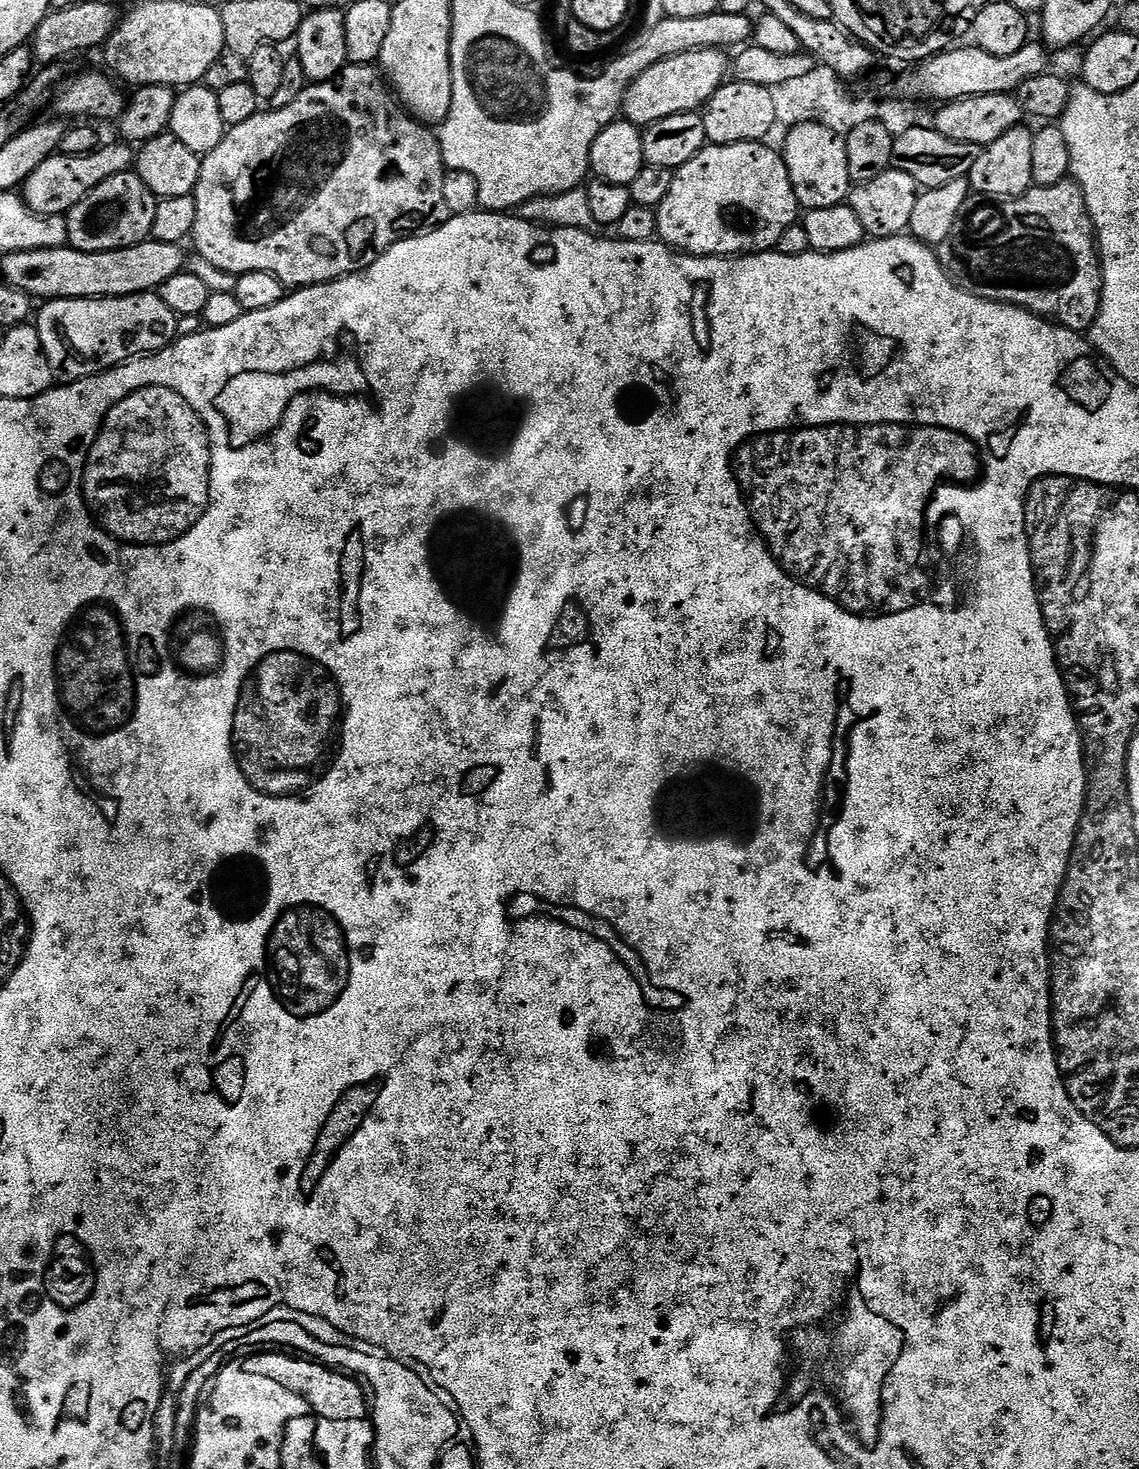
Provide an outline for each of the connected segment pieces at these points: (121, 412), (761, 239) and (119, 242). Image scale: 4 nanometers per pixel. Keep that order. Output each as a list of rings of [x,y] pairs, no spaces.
[[[143,388],[124,396],[108,412],[84,463],[84,502],[104,531],[125,544],[159,546],[177,540],[200,521],[210,498],[210,438],[208,427],[174,390]]]
[[[764,142],[708,144],[690,162],[675,169],[666,198],[654,209],[656,234],[669,248],[693,256],[742,256],[773,251],[782,234],[797,223],[802,209],[796,201],[783,155]]]
[[[135,171],[106,178],[66,213],[68,244],[79,252],[109,252],[144,243],[152,234],[157,199]]]

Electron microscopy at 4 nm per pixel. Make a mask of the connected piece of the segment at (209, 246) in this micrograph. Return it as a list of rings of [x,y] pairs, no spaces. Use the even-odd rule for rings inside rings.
[[[348,64],[333,80],[321,84],[309,83],[290,102],[290,106],[261,110],[254,118],[246,118],[238,126],[228,128],[222,142],[214,146],[200,161],[200,173],[196,191],[192,193],[196,216],[194,230],[190,237],[195,255],[201,256],[220,270],[228,271],[234,276],[247,272],[265,272],[274,274],[289,289],[306,288],[310,284],[328,284],[349,272],[361,272],[371,266],[375,260],[390,246],[399,240],[418,236],[422,232],[431,232],[440,224],[445,224],[450,215],[448,196],[444,193],[444,175],[446,169],[440,153],[437,133],[419,120],[412,119],[398,103],[397,97],[390,91],[385,77],[375,67],[366,64]]]

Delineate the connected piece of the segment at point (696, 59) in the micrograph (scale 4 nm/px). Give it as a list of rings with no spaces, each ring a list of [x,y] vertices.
[[[699,48],[686,54],[678,54],[650,66],[626,90],[623,119],[632,124],[647,126],[670,114],[694,112],[703,109],[708,99],[725,83],[730,72],[730,60],[719,48]]]

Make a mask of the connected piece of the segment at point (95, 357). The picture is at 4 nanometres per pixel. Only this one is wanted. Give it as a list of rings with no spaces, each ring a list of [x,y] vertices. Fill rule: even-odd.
[[[139,292],[137,296],[110,296],[95,300],[50,300],[43,305],[44,309],[34,316],[34,327],[42,338],[46,358],[50,362],[53,377],[60,382],[85,380],[100,372],[134,360],[138,356],[160,352],[177,339],[177,317],[166,302],[155,292]]]

